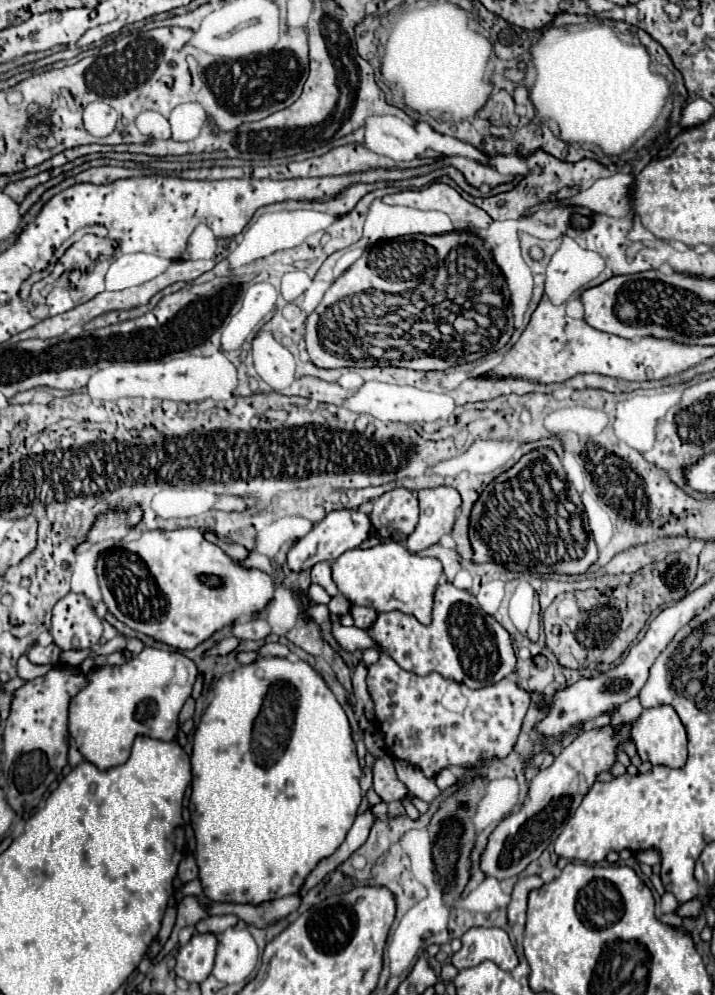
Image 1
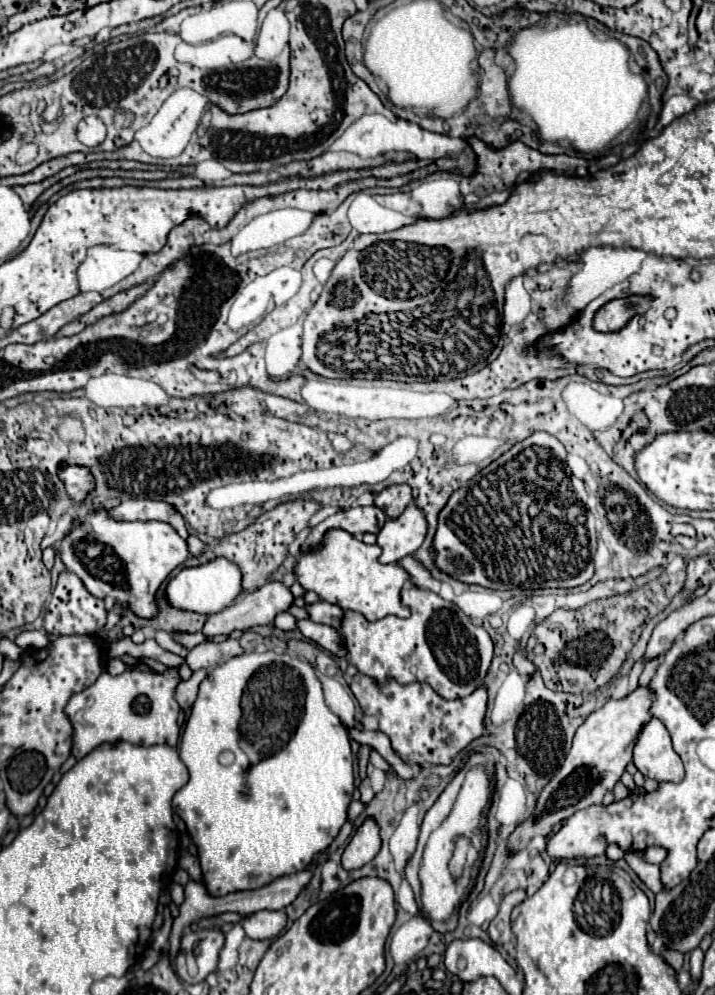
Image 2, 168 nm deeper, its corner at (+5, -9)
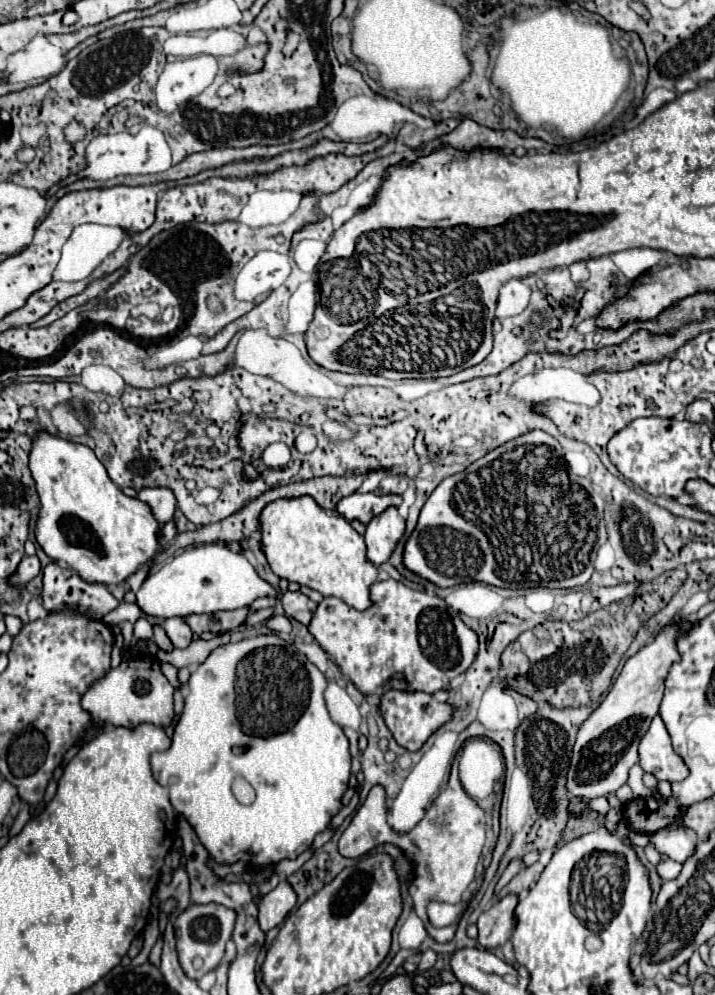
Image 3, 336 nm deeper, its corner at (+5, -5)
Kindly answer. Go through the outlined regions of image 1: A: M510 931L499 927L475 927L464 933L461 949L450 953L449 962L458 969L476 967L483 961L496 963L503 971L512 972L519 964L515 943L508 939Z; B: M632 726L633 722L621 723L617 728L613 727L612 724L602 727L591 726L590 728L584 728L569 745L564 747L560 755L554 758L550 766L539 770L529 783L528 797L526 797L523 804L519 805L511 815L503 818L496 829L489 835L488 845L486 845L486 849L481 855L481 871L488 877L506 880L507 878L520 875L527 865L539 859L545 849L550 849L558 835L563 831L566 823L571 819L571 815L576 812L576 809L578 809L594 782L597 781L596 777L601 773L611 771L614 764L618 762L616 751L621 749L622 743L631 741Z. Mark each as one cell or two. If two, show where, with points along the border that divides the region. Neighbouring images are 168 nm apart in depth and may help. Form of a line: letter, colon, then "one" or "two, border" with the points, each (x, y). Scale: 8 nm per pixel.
A: one
B: one

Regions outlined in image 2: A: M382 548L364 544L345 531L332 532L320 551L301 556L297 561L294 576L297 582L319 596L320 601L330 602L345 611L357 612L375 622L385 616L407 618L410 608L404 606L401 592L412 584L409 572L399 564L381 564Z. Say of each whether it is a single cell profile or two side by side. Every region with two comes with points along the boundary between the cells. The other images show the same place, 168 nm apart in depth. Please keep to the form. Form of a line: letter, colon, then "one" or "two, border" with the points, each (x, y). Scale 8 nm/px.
A: one

